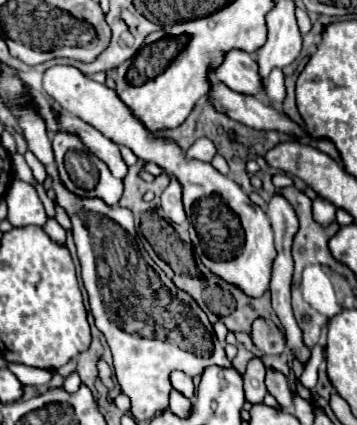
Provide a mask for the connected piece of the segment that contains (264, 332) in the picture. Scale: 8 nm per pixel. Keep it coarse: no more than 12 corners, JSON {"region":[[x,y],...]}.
{"region":[[256,319],[252,341],[262,353],[280,355],[284,335],[268,319]]}

